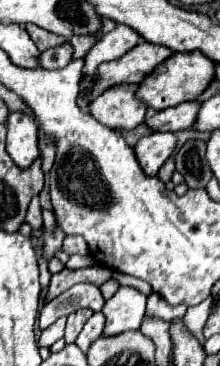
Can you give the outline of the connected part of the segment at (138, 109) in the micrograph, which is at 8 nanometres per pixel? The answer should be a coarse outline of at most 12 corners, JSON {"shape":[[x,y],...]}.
{"shape":[[137,83],[95,97],[89,113],[111,129],[143,123],[147,105]]}

